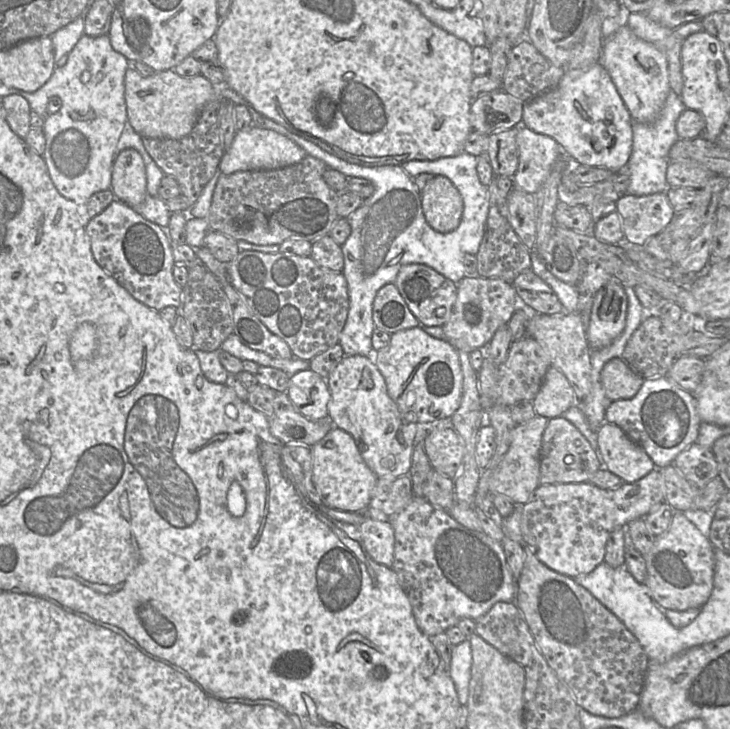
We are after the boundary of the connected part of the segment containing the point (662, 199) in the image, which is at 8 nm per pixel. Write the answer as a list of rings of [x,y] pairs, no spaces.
[[[666,192],[648,195],[623,194],[616,202],[627,244],[644,245],[651,237],[661,233],[676,214]]]

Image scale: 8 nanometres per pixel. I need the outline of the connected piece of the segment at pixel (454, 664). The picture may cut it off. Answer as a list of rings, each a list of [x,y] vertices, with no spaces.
[[[469,639],[453,646],[449,667],[461,706],[467,704],[471,679],[472,652]]]

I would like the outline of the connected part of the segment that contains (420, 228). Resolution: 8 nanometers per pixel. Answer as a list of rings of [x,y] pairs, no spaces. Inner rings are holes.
[[[288,133],[287,138],[300,146],[309,156],[323,161],[329,168],[347,177],[367,179],[374,186],[373,194],[346,217],[351,233],[341,248],[344,256],[342,273],[347,282],[349,309],[338,340],[345,356],[373,356],[373,301],[382,286],[394,283],[402,266],[412,263],[425,264],[458,284],[466,275],[463,264],[465,254],[478,253],[485,234],[490,200],[488,187],[484,186],[478,177],[478,158],[461,152],[456,156],[437,160],[412,160],[401,166],[365,167],[344,161],[297,134]],[[403,168],[417,175],[429,173],[434,176],[446,176],[453,183],[463,199],[463,215],[454,231],[440,233],[431,228],[422,210],[421,191]]]

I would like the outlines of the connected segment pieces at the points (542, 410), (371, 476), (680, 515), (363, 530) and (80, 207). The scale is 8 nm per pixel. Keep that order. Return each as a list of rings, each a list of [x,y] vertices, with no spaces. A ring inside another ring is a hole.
[[[550,366],[532,403],[536,415],[551,419],[562,416],[577,401],[565,375],[559,369]]]
[[[333,427],[311,447],[315,502],[325,511],[363,512],[368,508],[378,476],[364,462],[353,437]]]
[[[683,512],[674,513],[668,530],[656,537],[651,551],[643,557],[647,568],[643,585],[661,607],[686,611],[700,609],[708,601],[714,582],[714,546]]]
[[[365,517],[357,525],[363,545],[378,564],[392,567],[395,558],[395,532],[387,517]]]
[[[83,34],[68,55],[64,66],[56,67],[50,79],[37,91],[20,90],[31,110],[44,119],[43,132],[46,147],[43,153],[50,178],[61,195],[75,202],[79,219],[85,227],[90,221],[88,201],[99,191],[111,189],[113,158],[117,143],[128,121],[125,102],[125,73],[131,66],[128,59],[112,48],[109,35],[92,37]],[[58,96],[62,101],[59,111],[48,115],[47,106],[51,97]]]

